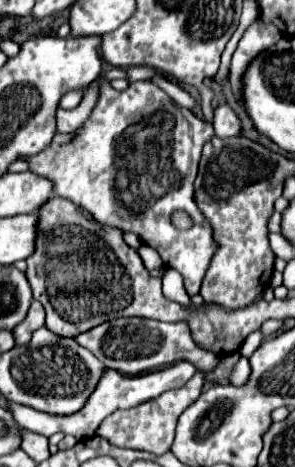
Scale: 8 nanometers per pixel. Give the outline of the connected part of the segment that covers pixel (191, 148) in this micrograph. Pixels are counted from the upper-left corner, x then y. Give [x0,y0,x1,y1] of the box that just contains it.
[22,80,216,296]

